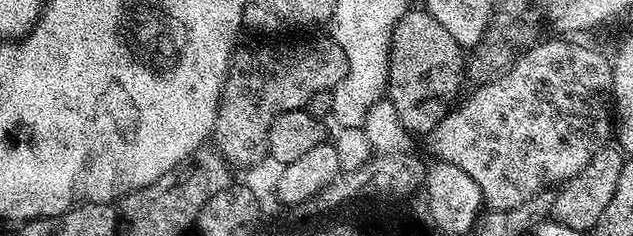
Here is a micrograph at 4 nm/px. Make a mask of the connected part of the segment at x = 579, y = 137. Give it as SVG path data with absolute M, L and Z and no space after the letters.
M548 40L528 52L523 51L515 62L498 75L487 79L483 88L478 88L461 100L452 111L445 113L442 121L430 132L433 152L443 162L448 162L464 170L479 188L483 203L491 210L505 210L517 207L539 191L562 184L578 174L594 158L596 152L609 143L614 122L613 109L613 70L611 59L602 53L582 44L566 40Z

